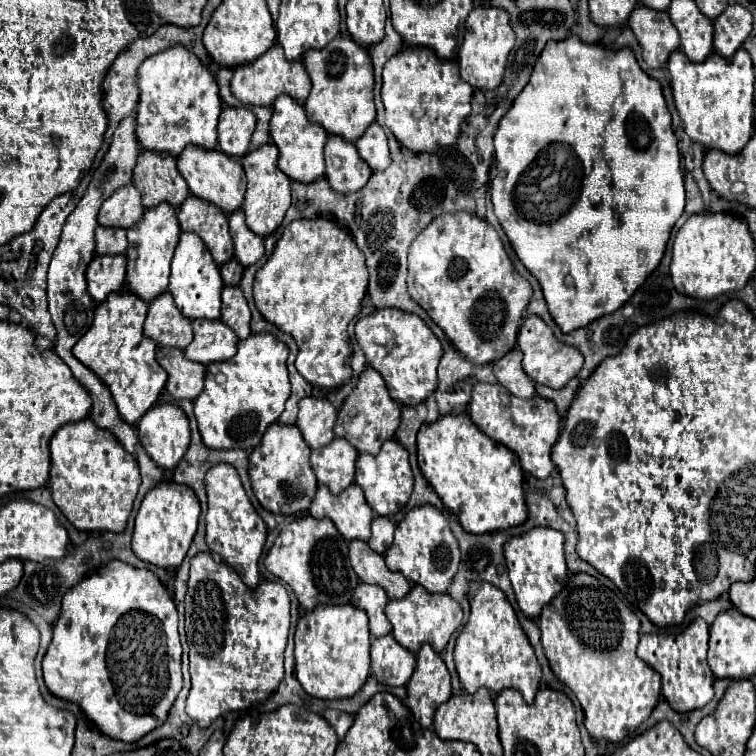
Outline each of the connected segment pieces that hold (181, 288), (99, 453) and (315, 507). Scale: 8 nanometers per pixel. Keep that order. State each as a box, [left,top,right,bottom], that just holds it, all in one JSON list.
[[168,232,224,320],[50,418,140,532],[308,484,374,540]]

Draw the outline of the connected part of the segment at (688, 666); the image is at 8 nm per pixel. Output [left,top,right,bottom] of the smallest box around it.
[638,618,714,712]

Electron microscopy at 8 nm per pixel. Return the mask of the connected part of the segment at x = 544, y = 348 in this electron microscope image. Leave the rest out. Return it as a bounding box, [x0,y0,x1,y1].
[518,316,584,388]

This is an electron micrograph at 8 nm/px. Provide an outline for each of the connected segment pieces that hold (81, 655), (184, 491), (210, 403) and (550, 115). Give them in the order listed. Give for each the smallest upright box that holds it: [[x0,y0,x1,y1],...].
[[42,560,182,742],[132,482,200,570],[194,334,290,452],[492,36,684,334]]

